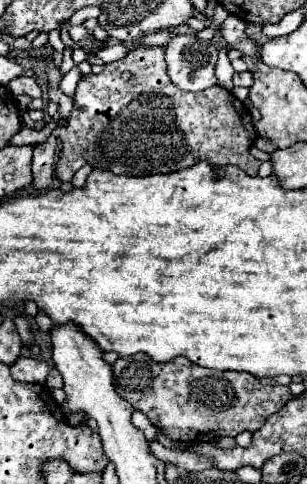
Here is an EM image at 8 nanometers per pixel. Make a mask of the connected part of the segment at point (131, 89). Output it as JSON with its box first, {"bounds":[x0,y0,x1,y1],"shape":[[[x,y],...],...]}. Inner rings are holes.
{"bounds":[54,47,260,181],"shape":[[[164,47],[134,49],[124,59],[106,63],[100,75],[84,75],[74,93],[74,109],[66,127],[56,127],[54,133],[60,139],[60,157],[56,163],[56,175],[60,181],[70,181],[72,175],[86,163],[94,169],[112,171],[118,175],[154,175],[188,169],[200,161],[216,165],[236,165],[248,175],[258,175],[260,161],[250,155],[250,147],[256,141],[256,129],[250,111],[246,113],[242,101],[230,91],[214,85],[206,91],[188,93],[170,81],[166,75]],[[122,73],[132,73],[130,81],[122,81]]]}

